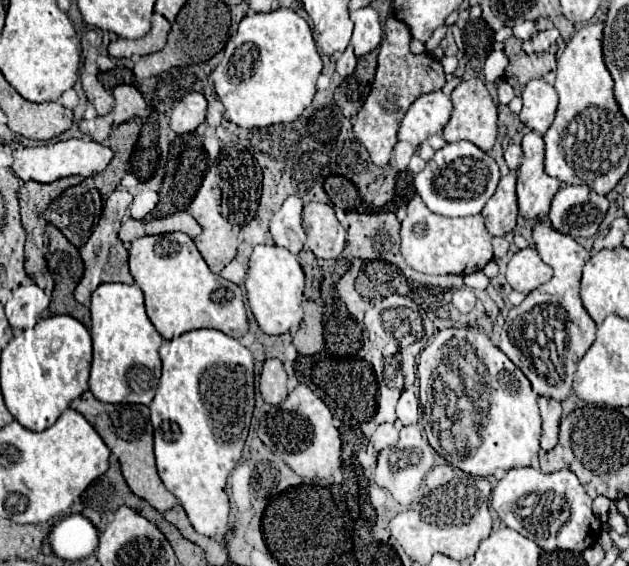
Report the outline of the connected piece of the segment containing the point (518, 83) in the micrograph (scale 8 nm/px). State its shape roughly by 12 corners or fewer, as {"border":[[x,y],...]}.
{"border":[[521,39],[505,41],[505,79],[521,95],[531,79],[547,75],[553,51],[529,55]]}

